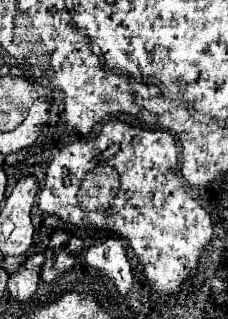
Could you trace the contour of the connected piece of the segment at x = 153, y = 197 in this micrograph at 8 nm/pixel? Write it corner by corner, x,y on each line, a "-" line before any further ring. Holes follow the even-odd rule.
122,120
106,122
96,138
70,142
54,156
38,196
42,214
54,214
77,226
85,223
100,226
128,240
130,248
144,264
146,278
152,286
166,286
160,290
164,294
176,292
176,288
182,286
212,236
210,216
200,204
194,204
194,198
180,182
176,142
166,130
144,130
-
102,164
118,172
122,190
116,194
114,208
102,212
83,211
78,208
80,184
92,168
100,168
-
70,214
78,217
70,218

